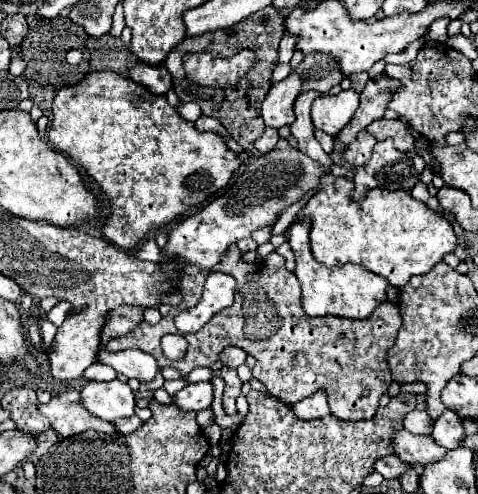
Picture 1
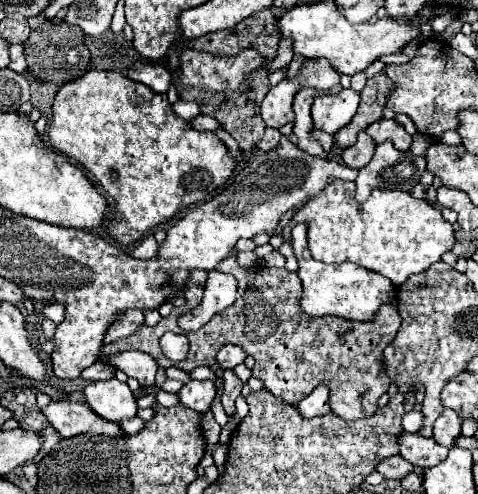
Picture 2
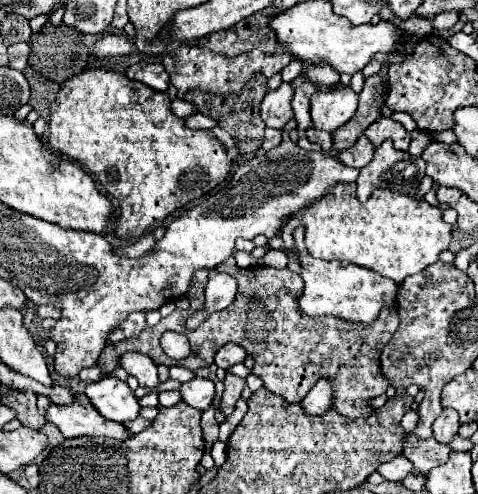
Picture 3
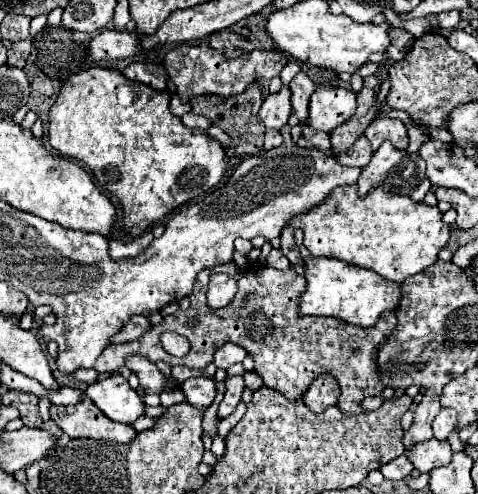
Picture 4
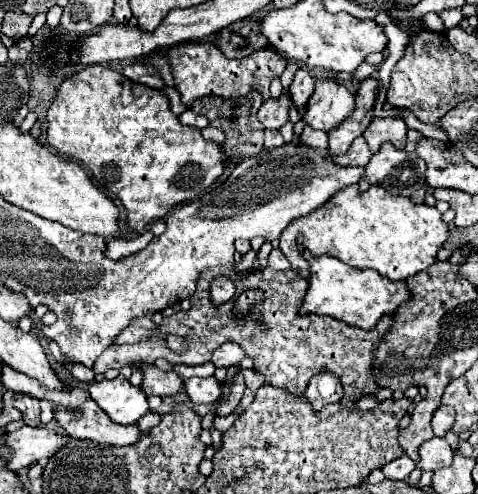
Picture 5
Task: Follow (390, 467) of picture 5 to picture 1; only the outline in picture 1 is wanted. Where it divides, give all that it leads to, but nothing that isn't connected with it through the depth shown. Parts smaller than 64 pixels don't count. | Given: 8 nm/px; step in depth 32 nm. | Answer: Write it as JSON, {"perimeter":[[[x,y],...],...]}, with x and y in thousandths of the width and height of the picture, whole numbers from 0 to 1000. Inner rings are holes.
{"perimeter":[[[803,923],[803,927],[791,927],[782,935],[782,951],[791,960],[799,960],[803,968],[828,968],[837,964],[841,955],[858,951],[858,943],[849,939],[837,939],[837,931],[828,931],[828,923]]]}

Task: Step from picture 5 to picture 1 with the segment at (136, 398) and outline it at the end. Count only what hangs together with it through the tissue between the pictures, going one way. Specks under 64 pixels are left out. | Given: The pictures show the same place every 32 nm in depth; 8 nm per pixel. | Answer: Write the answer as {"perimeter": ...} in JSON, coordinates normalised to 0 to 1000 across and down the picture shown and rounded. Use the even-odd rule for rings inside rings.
{"perimeter":[[[251,769],[234,773],[184,773],[172,794],[172,818],[192,842],[205,842],[222,854],[238,854],[243,846],[276,842],[285,814],[268,777]]]}

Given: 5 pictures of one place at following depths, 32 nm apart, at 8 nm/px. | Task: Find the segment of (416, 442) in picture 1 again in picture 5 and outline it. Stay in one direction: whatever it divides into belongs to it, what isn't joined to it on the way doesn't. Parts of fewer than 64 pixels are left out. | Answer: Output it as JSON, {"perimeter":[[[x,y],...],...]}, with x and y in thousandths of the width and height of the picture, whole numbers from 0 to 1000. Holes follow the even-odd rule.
{"perimeter":[[[904,887],[895,895],[887,895],[874,907],[874,931],[870,931],[870,947],[891,955],[891,951],[912,951],[912,947],[929,947],[937,939],[946,939],[946,911],[937,903],[933,891],[921,887]]]}

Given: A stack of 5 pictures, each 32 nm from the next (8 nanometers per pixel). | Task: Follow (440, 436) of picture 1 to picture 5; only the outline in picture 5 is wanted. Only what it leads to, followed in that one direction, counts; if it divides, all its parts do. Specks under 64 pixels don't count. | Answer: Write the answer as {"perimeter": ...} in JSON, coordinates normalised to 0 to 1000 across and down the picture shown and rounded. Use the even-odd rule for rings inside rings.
{"perimeter":[[[925,822],[912,830],[908,846],[904,846],[904,866],[908,866],[908,883],[916,887],[929,887],[937,870],[946,870],[946,858],[950,858],[950,846],[954,846],[954,834],[950,826],[937,826],[937,822]]]}

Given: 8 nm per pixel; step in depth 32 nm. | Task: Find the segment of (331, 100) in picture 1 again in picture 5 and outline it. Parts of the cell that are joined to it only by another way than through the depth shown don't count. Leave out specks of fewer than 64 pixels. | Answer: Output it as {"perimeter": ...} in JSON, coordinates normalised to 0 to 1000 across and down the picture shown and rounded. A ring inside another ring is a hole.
{"perimeter":[[[699,162],[661,166],[661,182],[644,202],[636,247],[661,263],[690,267],[715,251],[745,219],[741,190]]]}

